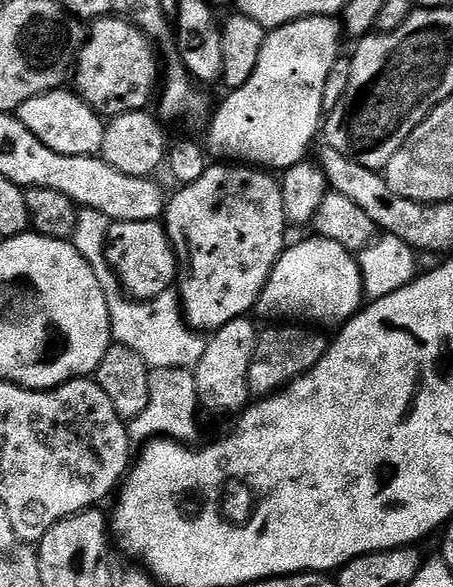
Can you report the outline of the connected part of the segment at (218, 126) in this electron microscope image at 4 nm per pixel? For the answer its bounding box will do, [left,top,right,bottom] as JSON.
[204,16,342,170]

